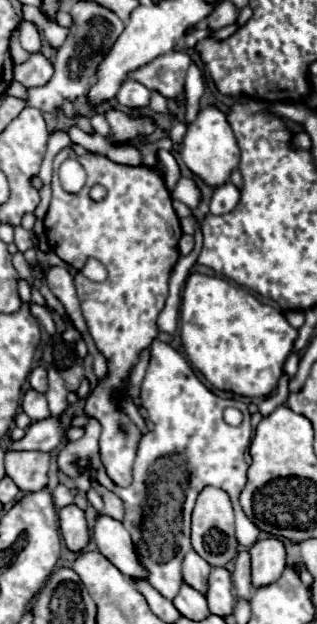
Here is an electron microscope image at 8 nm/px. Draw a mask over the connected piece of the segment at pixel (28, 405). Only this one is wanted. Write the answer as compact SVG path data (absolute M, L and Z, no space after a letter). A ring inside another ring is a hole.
M28 389L28 391L24 393L22 409L24 409L24 413L26 413L32 421L42 421L42 419L48 419L48 417L50 417L46 397L44 397L42 393L34 391L34 389Z

